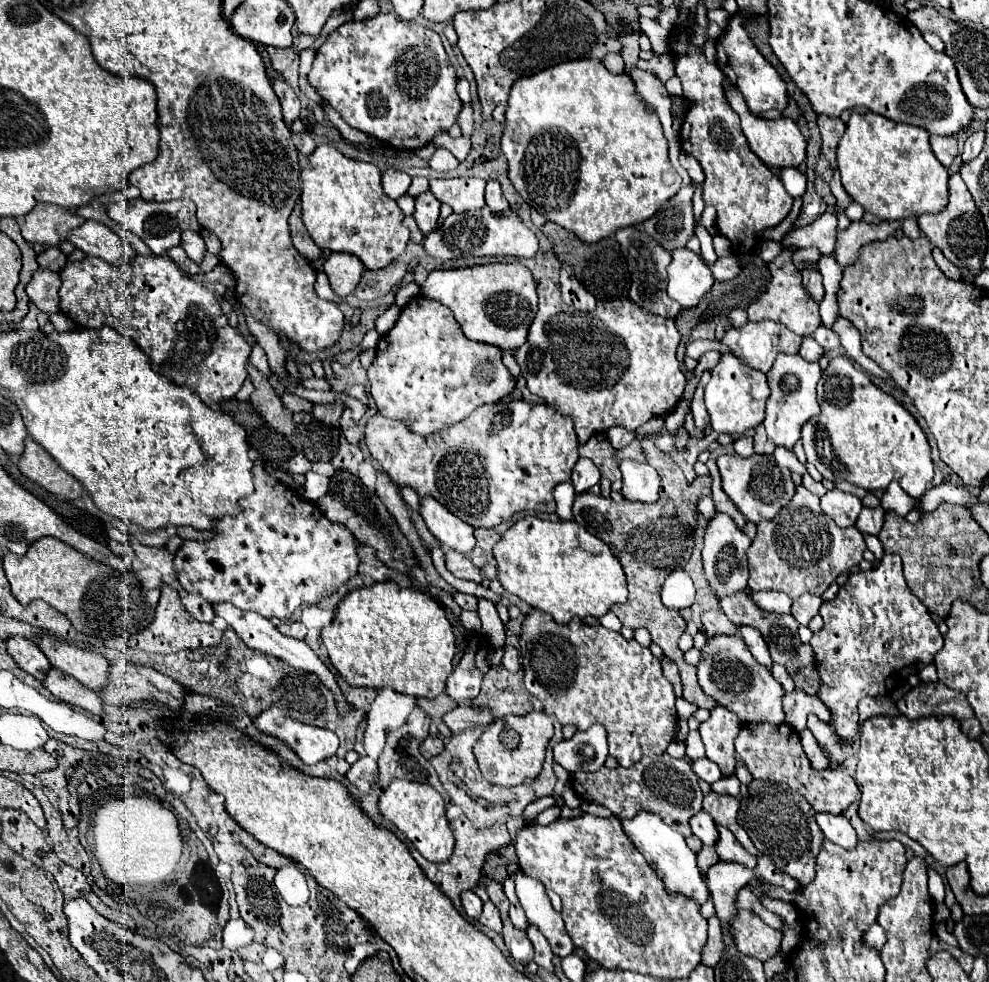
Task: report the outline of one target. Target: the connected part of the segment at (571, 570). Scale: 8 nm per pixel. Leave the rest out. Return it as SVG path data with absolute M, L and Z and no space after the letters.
M525 516L501 536L493 556L503 588L533 608L551 614L557 624L567 624L575 614L599 618L613 604L627 600L625 572L615 554L573 520L549 522Z

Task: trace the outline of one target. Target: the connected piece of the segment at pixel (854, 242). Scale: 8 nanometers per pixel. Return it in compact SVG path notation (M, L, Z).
M863 220L851 222L851 226L843 232L837 232L837 244L835 254L841 268L851 266L851 260L857 260L857 252L863 244L873 240L887 240L887 234L893 234L899 228L897 222L879 222L879 224L867 224Z

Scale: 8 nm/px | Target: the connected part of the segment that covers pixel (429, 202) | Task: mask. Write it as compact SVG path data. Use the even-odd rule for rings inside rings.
M423 192L423 196L415 198L415 212L413 218L419 226L419 230L427 236L429 232L433 232L433 228L437 226L437 218L439 218L439 200L435 200L435 196L431 192Z

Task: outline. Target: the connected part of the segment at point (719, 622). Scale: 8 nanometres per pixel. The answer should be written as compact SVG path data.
M709 610L701 616L703 626L707 626L707 634L717 634L717 632L737 632L737 626L731 624L731 620L727 620L727 616L723 616L723 612L719 610Z

